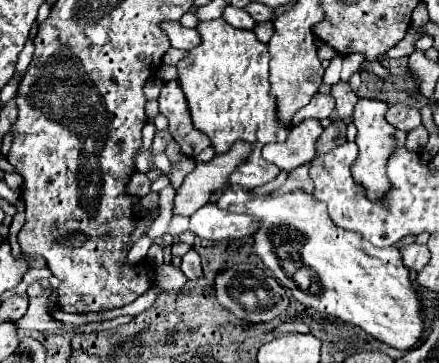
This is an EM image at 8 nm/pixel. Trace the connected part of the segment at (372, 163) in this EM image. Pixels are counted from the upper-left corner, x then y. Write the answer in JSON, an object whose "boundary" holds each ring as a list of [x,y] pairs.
{"boundary":[[[359,98],[357,106],[355,106],[355,112],[353,112],[353,124],[357,128],[357,140],[355,142],[359,146],[359,156],[353,162],[353,178],[357,178],[357,182],[367,188],[367,196],[371,200],[381,196],[383,192],[387,192],[389,186],[391,186],[387,176],[385,176],[385,164],[387,164],[387,158],[393,150],[391,134],[393,134],[395,128],[385,120],[387,110],[389,110],[389,104],[383,102],[383,100]]]}

